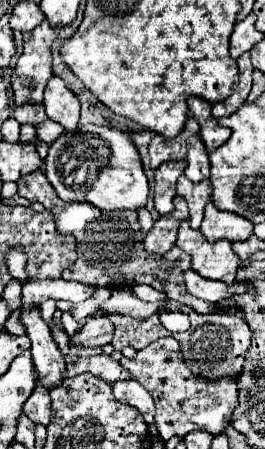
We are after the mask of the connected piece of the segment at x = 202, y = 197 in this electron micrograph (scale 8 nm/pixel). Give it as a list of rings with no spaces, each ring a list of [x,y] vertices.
[[[180,176],[178,178],[178,196],[186,198],[188,208],[190,208],[190,226],[194,230],[198,230],[200,224],[202,224],[204,206],[212,198],[212,184],[210,184],[210,180],[202,180],[202,182],[194,184],[186,176]]]

